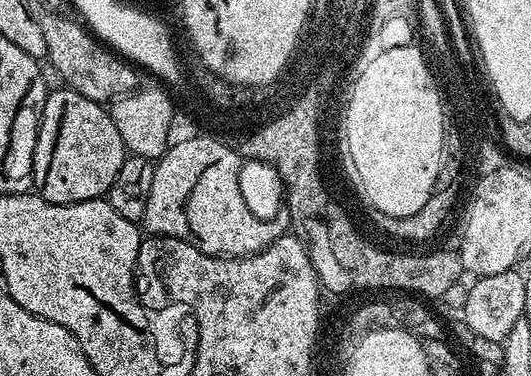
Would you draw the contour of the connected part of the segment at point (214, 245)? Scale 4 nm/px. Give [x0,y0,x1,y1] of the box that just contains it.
[140,135,283,257]

